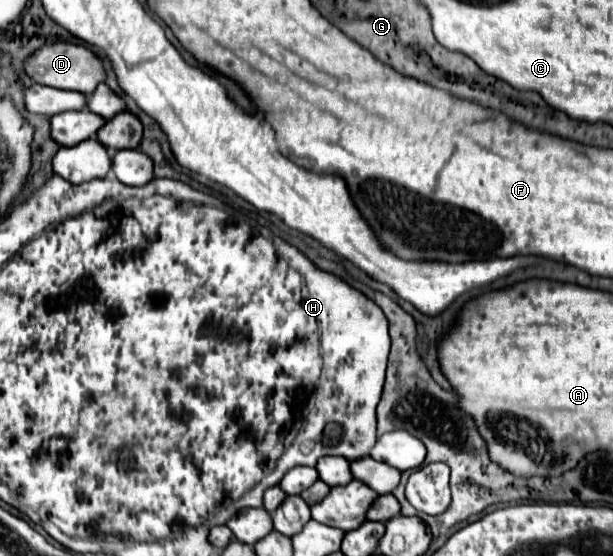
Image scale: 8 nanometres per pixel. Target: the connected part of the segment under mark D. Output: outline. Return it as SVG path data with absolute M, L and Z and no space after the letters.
M65 41L49 43L49 45L43 45L41 49L33 51L23 61L23 69L35 83L49 85L55 89L65 89L65 91L77 91L83 95L91 93L97 87L97 83L103 83L103 79L105 79L101 61L87 47L75 45L75 43L65 43Z

